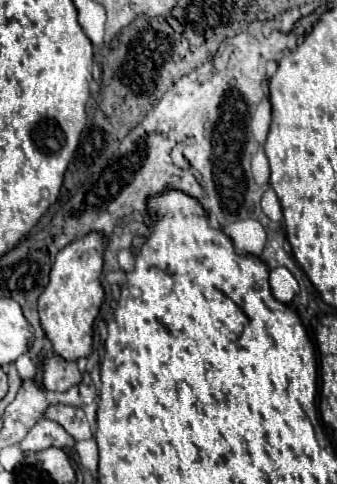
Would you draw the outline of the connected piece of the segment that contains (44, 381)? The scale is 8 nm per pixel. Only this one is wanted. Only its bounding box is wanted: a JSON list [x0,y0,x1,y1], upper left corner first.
[39,352,83,392]

